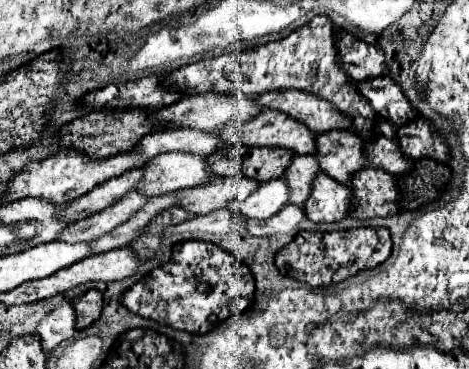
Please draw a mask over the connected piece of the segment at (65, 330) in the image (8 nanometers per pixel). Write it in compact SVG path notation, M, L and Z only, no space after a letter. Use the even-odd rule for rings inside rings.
M63 303L55 307L49 315L39 321L37 335L41 339L43 351L55 349L61 341L71 339L75 335L75 311L71 303Z

